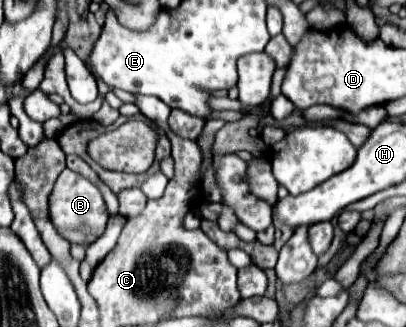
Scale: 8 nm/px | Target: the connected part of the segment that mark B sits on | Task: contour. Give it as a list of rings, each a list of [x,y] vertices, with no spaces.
[[[64,169],[60,177],[56,179],[56,185],[50,195],[50,219],[56,227],[56,231],[68,239],[70,243],[80,243],[80,245],[90,245],[94,243],[106,227],[108,213],[106,213],[106,203],[94,183],[86,179],[84,175],[78,175],[72,169]]]

